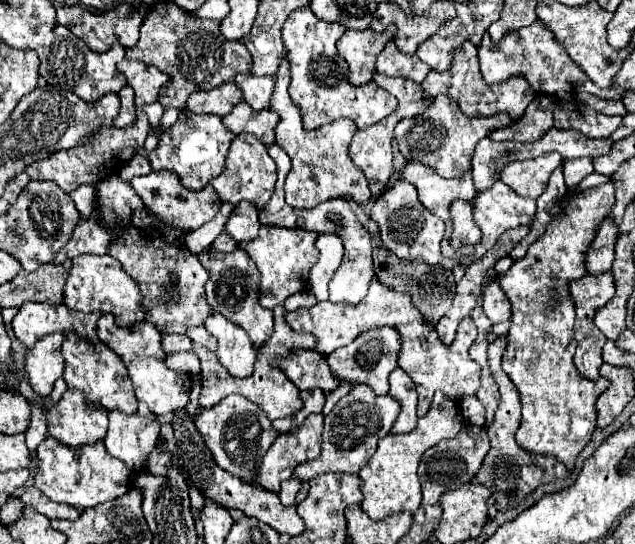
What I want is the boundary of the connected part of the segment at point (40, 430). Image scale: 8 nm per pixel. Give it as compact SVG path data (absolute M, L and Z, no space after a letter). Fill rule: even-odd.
M32 404L32 424L30 430L26 432L26 444L30 454L36 452L38 444L48 436L48 426L46 426L46 410L42 404Z

